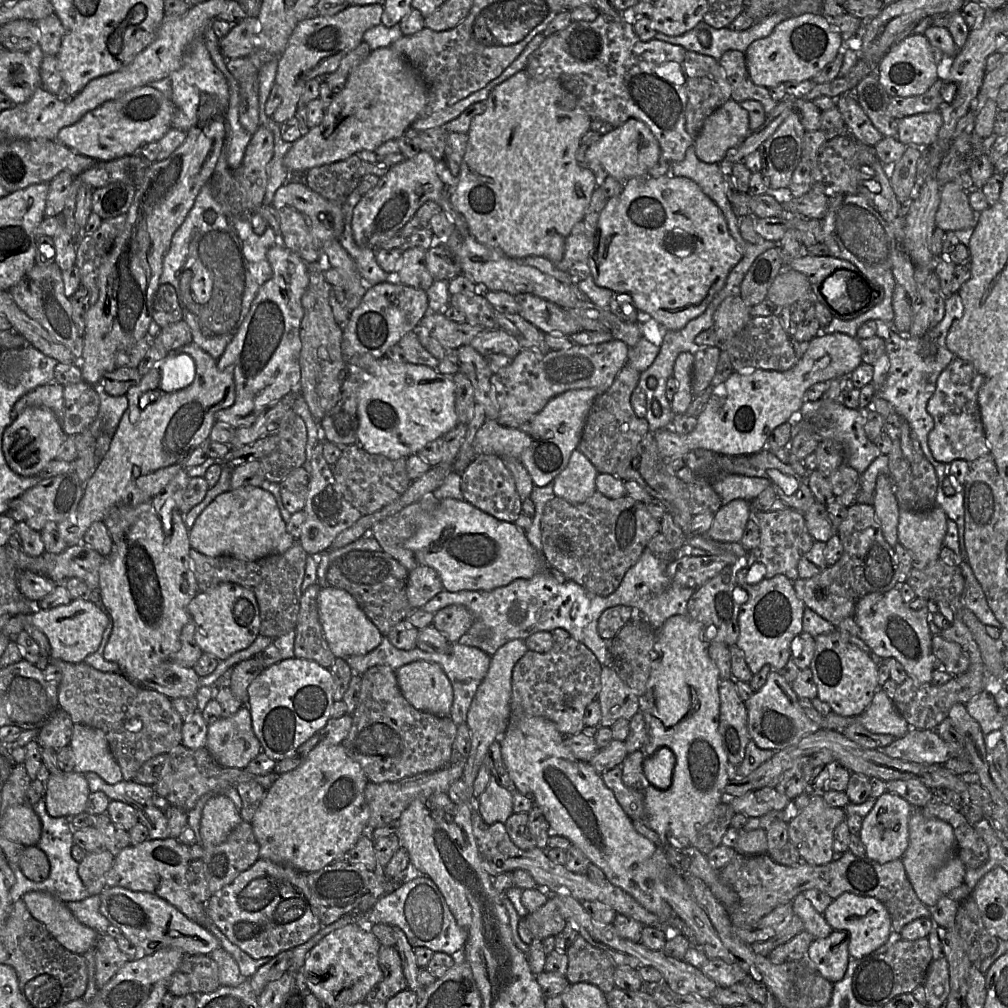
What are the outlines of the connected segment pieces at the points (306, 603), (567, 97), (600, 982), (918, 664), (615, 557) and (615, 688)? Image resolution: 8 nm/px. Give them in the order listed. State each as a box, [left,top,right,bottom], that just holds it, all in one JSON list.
[[294,583,336,668],[524,13,695,164],[566,935,616,994],[854,588,937,684],[541,491,660,597],[597,666,640,727]]

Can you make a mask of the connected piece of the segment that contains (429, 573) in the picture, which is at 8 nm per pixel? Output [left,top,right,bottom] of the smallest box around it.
[407,565,444,609]

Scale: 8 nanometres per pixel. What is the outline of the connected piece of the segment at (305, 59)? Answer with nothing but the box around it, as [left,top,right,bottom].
[271,5,383,124]

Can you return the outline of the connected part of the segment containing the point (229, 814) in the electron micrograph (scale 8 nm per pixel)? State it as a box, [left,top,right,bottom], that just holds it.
[200,794,241,847]

